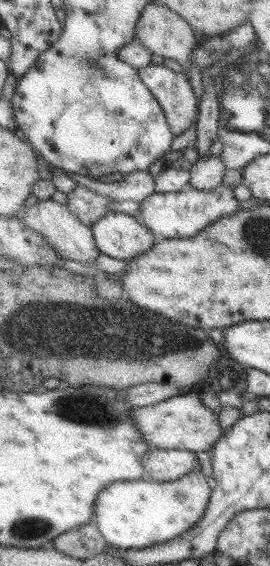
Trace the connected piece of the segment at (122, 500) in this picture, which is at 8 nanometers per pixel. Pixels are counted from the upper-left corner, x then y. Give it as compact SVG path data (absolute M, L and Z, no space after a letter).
M201 469L191 470L175 481L115 480L96 493L93 522L101 537L115 549L139 549L169 541L187 531L203 517L209 496L210 489Z

